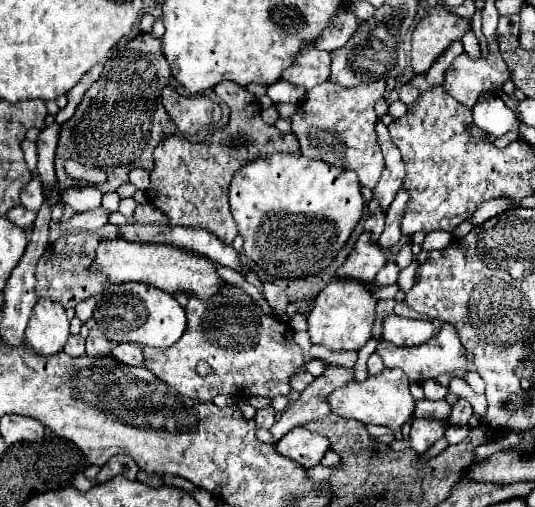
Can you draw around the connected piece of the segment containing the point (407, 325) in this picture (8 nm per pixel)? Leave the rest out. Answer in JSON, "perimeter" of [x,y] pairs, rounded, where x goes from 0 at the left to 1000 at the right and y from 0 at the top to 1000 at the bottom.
{"perimeter":[[[725,621],[714,641],[714,669],[744,684],[774,684],[804,673],[811,661],[807,633],[774,633],[748,621]]]}

